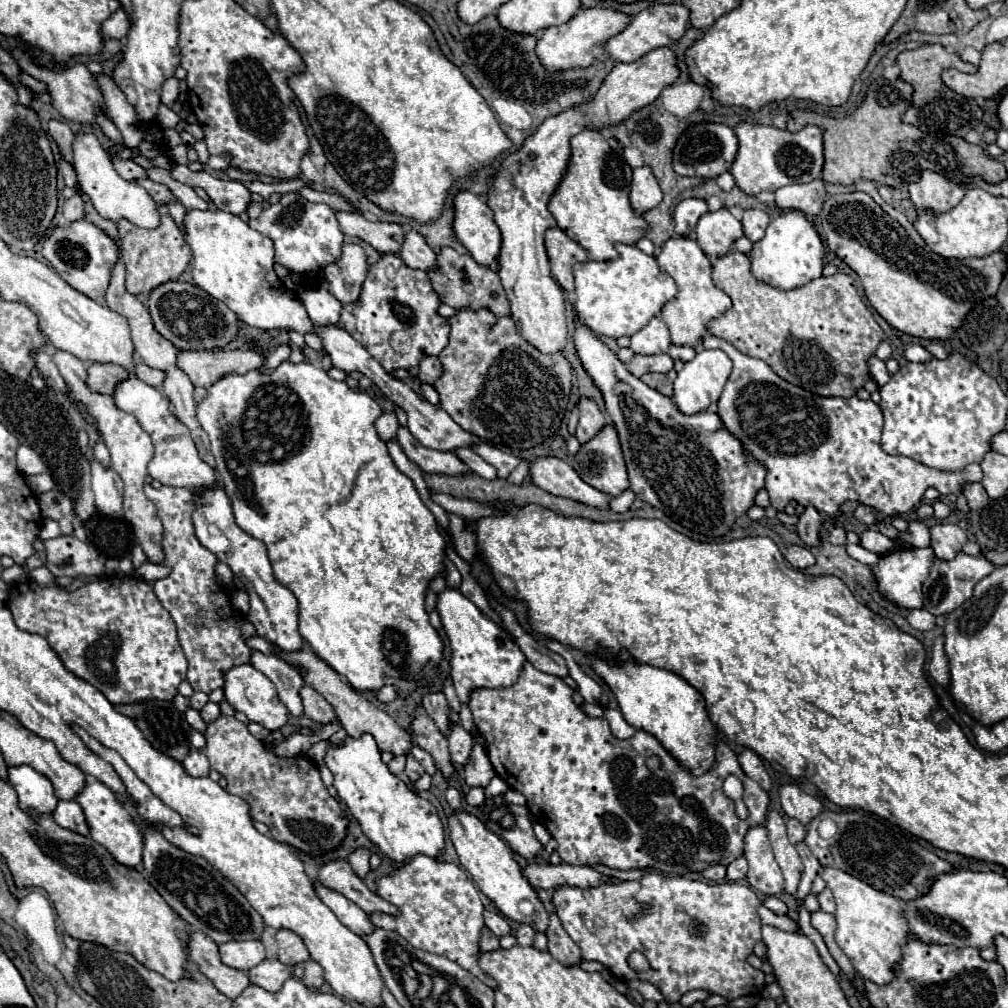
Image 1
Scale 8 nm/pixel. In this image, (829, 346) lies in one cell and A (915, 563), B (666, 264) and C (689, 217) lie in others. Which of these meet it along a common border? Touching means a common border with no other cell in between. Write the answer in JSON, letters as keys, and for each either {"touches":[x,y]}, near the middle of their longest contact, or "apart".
{"A":"apart","B":{"touches":[721,291]},"C":"apart"}

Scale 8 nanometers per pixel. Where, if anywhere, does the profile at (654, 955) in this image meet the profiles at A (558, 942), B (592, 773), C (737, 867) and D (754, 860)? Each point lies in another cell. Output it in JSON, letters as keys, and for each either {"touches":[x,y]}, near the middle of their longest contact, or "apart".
{"A":{"touches":[569,935]},"B":{"touches":[677,875]},"C":{"touches":[735,881]},"D":{"touches":[752,888]}}

